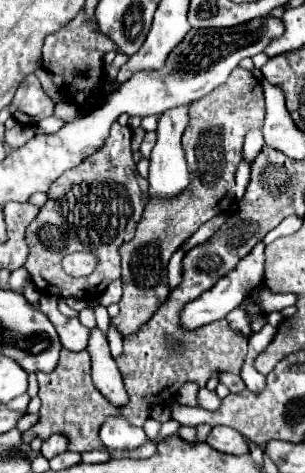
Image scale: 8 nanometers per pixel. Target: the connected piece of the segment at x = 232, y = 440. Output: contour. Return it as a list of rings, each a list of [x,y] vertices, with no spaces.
[[[214,427],[212,433],[208,435],[206,443],[212,449],[220,451],[220,453],[230,453],[230,455],[244,455],[244,453],[248,453],[246,439],[236,429],[228,429],[228,427]]]

